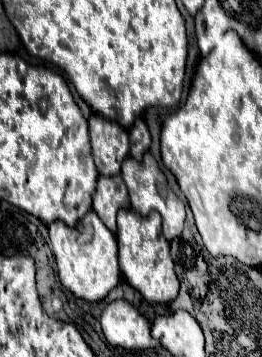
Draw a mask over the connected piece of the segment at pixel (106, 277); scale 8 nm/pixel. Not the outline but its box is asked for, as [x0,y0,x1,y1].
[49,210,121,302]

